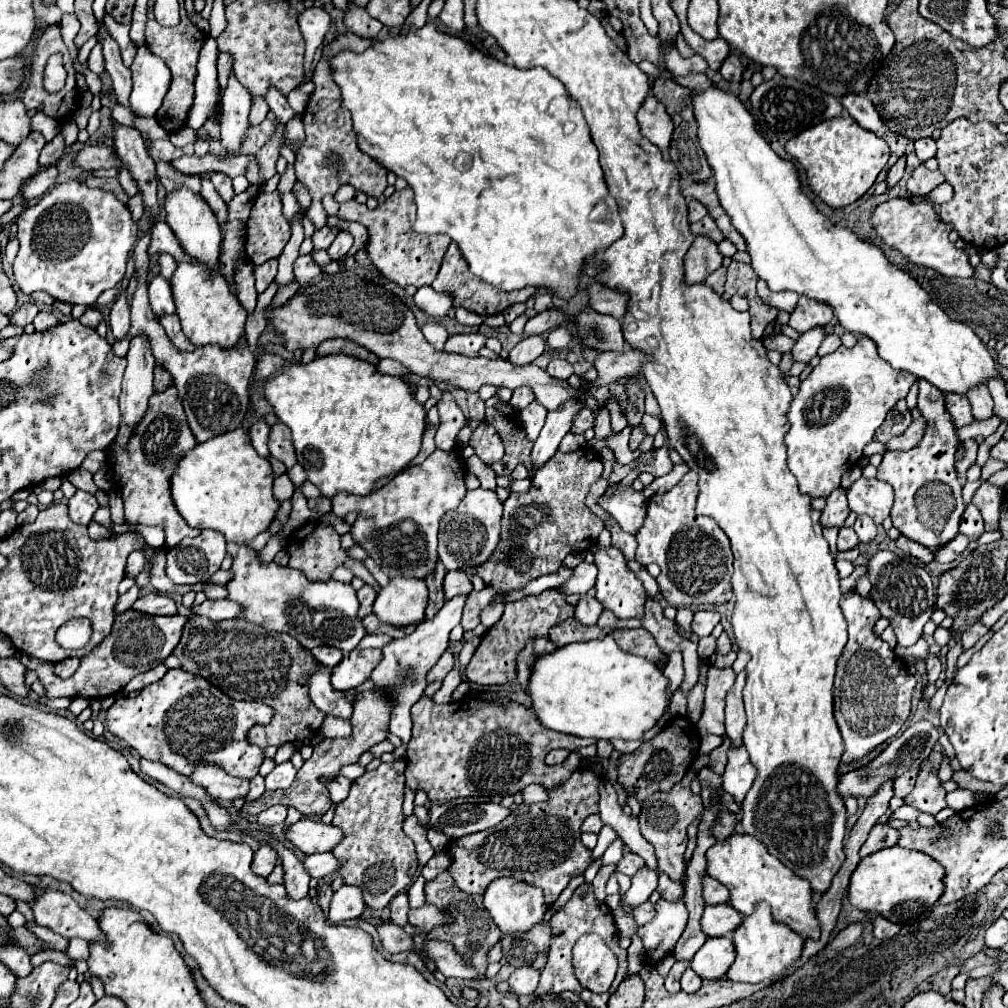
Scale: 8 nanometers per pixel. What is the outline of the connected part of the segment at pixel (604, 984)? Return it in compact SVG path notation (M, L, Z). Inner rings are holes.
M583 935L573 947L577 979L594 993L608 991L617 971L617 959L597 935Z

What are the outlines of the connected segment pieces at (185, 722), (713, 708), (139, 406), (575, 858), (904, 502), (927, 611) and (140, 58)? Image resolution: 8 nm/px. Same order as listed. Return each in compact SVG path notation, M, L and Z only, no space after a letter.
M169 669L163 679L147 685L139 691L137 697L119 697L105 713L107 729L131 745L141 757L151 761L161 761L167 767L179 771L181 775L193 773L197 765L217 765L229 775L237 775L243 779L253 779L259 773L259 767L265 759L263 749L249 743L247 733L253 725L269 725L273 719L273 709L259 701L233 701L221 689L211 685L203 677L193 677L193 673L185 673L179 669Z
M709 667L707 689L705 689L705 709L697 721L697 731L705 735L723 735L725 733L725 697L735 683L733 669Z
M145 335L131 337L131 345L127 351L127 369L123 377L123 391L119 397L123 421L119 425L119 435L115 439L123 447L127 445L133 427L145 415L147 401L153 393L153 369L155 357L149 349L149 339Z
M577 769L561 787L549 791L549 801L525 805L521 803L499 827L471 833L449 843L449 875L455 885L473 895L483 893L497 877L515 877L543 889L547 905L553 905L567 883L583 875L595 861L591 851L581 843L581 823L587 815L597 813L597 785L601 777L589 769Z
M919 383L919 411L927 419L927 431L919 445L909 451L887 451L877 467L877 479L887 481L895 489L895 505L891 509L893 525L909 539L919 541L929 549L951 541L959 531L959 519L965 511L961 499L961 483L955 471L955 453L959 439L949 413L945 413L943 393L933 385Z
M877 551L869 561L869 579L873 583L871 599L875 601L881 615L891 621L897 643L901 647L911 647L917 643L917 639L923 635L923 625L935 611L935 587L929 573L917 563L897 557L891 551Z
M143 45L137 49L131 73L133 91L129 101L133 113L139 117L155 117L171 83L169 67L159 57L149 53L149 49L145 49Z

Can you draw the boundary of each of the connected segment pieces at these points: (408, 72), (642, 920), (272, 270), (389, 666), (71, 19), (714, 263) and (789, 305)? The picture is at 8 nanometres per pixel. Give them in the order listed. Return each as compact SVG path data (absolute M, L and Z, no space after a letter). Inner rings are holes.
M429 23L421 29L411 29L409 35L405 37L393 35L383 41L377 41L361 55L345 51L345 53L335 55L331 61L333 61L331 63L333 79L341 87L343 105L353 115L353 125L357 131L359 147L365 153L369 153L369 157L379 161L387 171L393 171L399 177L403 177L413 189L413 199L417 203L417 219L415 219L413 229L425 235L433 235L433 233L449 235L461 247L461 253L471 273L483 279L485 283L499 287L503 291L515 291L521 287L537 287L537 289L547 289L549 293L555 293L561 299L571 299L579 291L579 279L581 279L585 261L597 251L605 251L613 241L617 241L623 235L623 223L621 223L615 201L605 201L609 197L609 189L605 185L603 169L599 165L599 153L591 141L589 127L583 119L583 113L577 107L577 101L569 97L569 91L565 89L565 85L553 75L549 75L547 69L533 67L533 69L521 71L513 65L505 65L497 61L495 57L489 57L473 49L469 43L461 39L449 37L437 31Z
M645 901L643 905L639 905L639 907L633 911L633 917L635 917L635 921L637 921L639 925L645 925L645 923L649 923L649 921L653 919L653 913L655 913L653 903L651 903L651 901Z
M277 259L265 261L265 265L253 267L253 277L255 277L255 287L258 294L263 293L273 283L275 275L277 275Z
M457 595L457 597L449 599L443 605L443 609L431 621L429 619L423 621L411 635L405 635L403 639L393 639L391 643L387 643L383 647L383 661L371 673L371 679L375 681L375 687L389 689L389 693L393 695L393 705L395 707L393 707L393 717L391 717L389 731L393 735L397 735L405 745L411 739L411 715L409 715L409 709L421 697L423 689L427 687L425 673L429 671L429 667L433 667L433 663L447 649L451 629L461 623L461 613L463 613L465 601L467 601L467 595Z
M65 13L63 19L61 19L61 35L63 35L63 41L65 41L65 45L69 47L73 59L77 57L77 47L75 47L75 43L73 43L77 31L79 31L79 21L77 21L77 17Z
M695 237L693 245L685 255L685 283L703 283L715 269L721 267L723 255L717 243L709 237Z
M759 281L759 283L757 283L757 293L759 293L759 297L761 297L767 305L771 305L771 307L775 307L775 309L783 309L783 311L787 311L787 313L791 313L791 311L795 309L797 299L799 299L799 295L793 293L793 291L773 293L773 291L765 285L765 281Z

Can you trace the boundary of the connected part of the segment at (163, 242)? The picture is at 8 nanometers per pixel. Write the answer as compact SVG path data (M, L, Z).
M151 221L151 243L149 243L149 255L155 253L169 253L175 257L175 261L189 261L191 257L183 253L181 245L177 243L177 237L173 235L173 231L169 229L167 223L163 221Z

